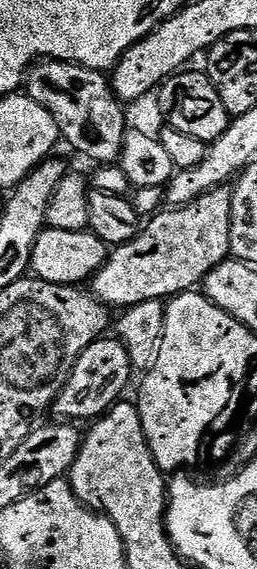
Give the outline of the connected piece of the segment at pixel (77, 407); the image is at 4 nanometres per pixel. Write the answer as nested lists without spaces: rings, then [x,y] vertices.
[[[100,338],[94,340],[77,358],[77,362],[69,374],[69,382],[65,382],[61,394],[55,399],[53,412],[59,415],[56,417],[62,418],[67,422],[80,422],[79,420],[94,422],[98,420],[100,416],[106,414],[114,404],[120,403],[122,396],[119,395],[126,390],[127,383],[130,382],[131,375],[133,375],[131,359],[129,358],[129,350],[125,350],[125,346],[119,339],[107,339],[108,338]]]

